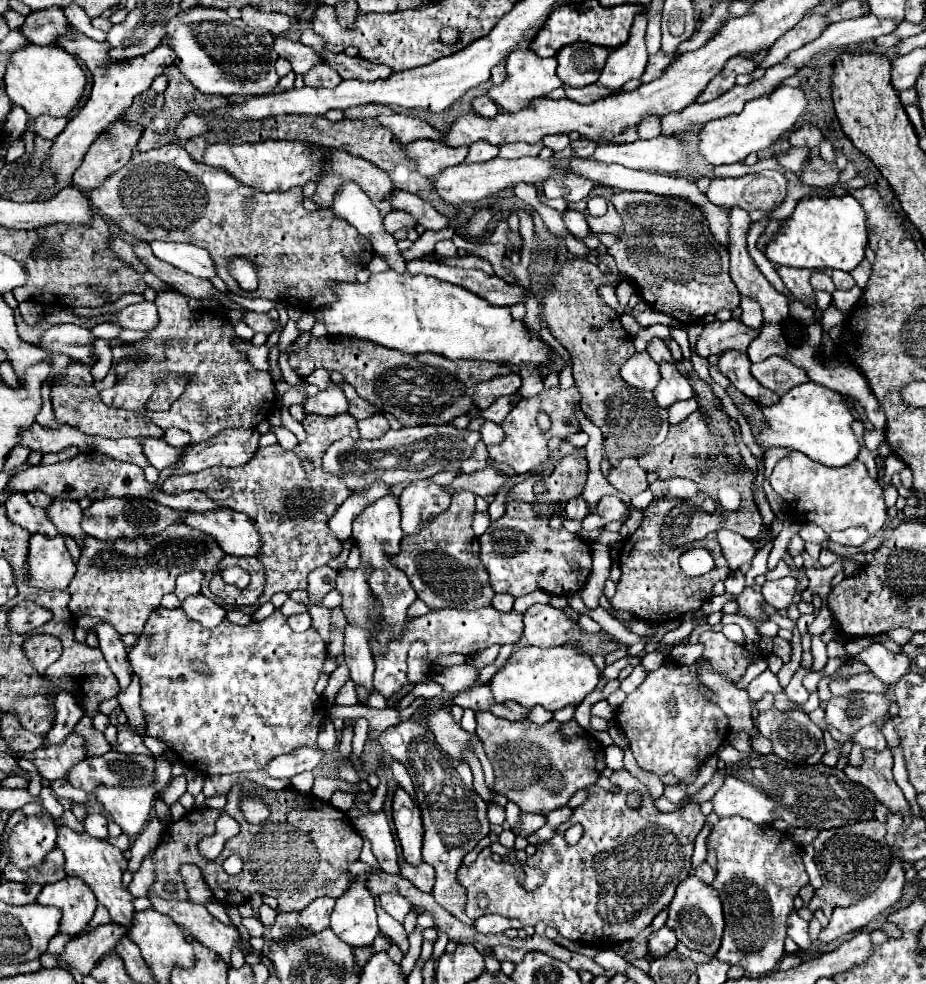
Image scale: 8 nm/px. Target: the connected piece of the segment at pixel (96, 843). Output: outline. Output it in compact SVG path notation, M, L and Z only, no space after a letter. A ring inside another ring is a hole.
M58 827L58 849L66 855L66 875L82 877L94 891L96 899L110 911L112 921L118 925L132 925L134 895L128 889L122 889L122 873L128 869L128 861L122 857L122 851L102 839L90 837L88 833L78 835L70 827Z

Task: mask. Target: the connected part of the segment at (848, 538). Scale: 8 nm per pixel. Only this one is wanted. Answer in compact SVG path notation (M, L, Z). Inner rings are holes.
M850 527L846 531L840 531L834 535L834 543L844 545L844 547L860 547L866 539L870 539L870 533L866 533L866 529L862 527Z

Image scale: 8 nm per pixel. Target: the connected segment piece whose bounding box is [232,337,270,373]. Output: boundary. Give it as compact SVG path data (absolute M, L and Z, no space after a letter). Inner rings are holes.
M232 339L232 345L236 349L240 349L240 353L246 353L246 357L250 359L250 363L254 365L254 369L258 371L266 371L270 373L270 363L268 363L268 347L262 345L262 347L254 347L250 341L246 339Z

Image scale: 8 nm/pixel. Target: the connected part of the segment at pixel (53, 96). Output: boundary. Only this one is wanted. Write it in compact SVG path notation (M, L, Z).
M30 45L12 55L12 63L4 75L6 93L10 101L22 107L30 117L52 115L52 117L68 117L68 113L78 105L82 93L86 89L86 73L76 57L66 53L56 45Z

